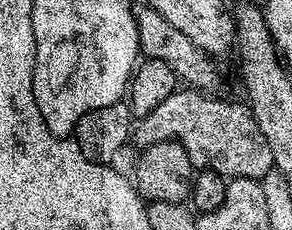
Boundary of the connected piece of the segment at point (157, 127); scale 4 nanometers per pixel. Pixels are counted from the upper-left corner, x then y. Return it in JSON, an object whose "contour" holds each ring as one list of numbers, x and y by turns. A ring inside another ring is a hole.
{"contour":[[176,88,169,96,169,100,157,104,153,112,149,112,141,119,137,126,137,138,139,134,143,144,168,140,177,142,187,151,192,167,212,170,228,180,232,178,266,179,266,174,275,170,273,148,269,148,269,140,265,140,250,109,242,101,241,103,222,102,219,98,211,97,215,96,208,96,194,88]]}

